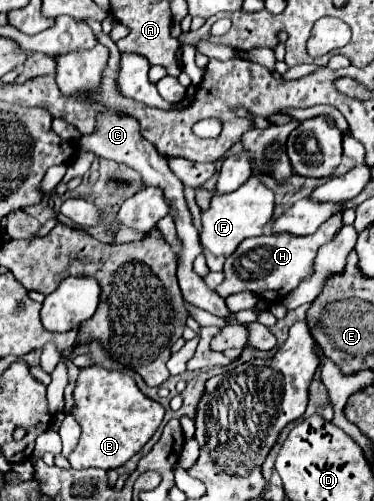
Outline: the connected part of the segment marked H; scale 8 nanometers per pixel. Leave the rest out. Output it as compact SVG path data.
M335 213L329 221L325 221L313 235L297 237L297 235L259 235L255 239L245 239L237 251L227 257L225 261L225 281L215 289L221 297L239 293L239 291L253 291L261 299L277 301L291 293L307 275L311 275L311 267L317 255L317 249L323 243L329 243L339 229L343 227L341 213Z

